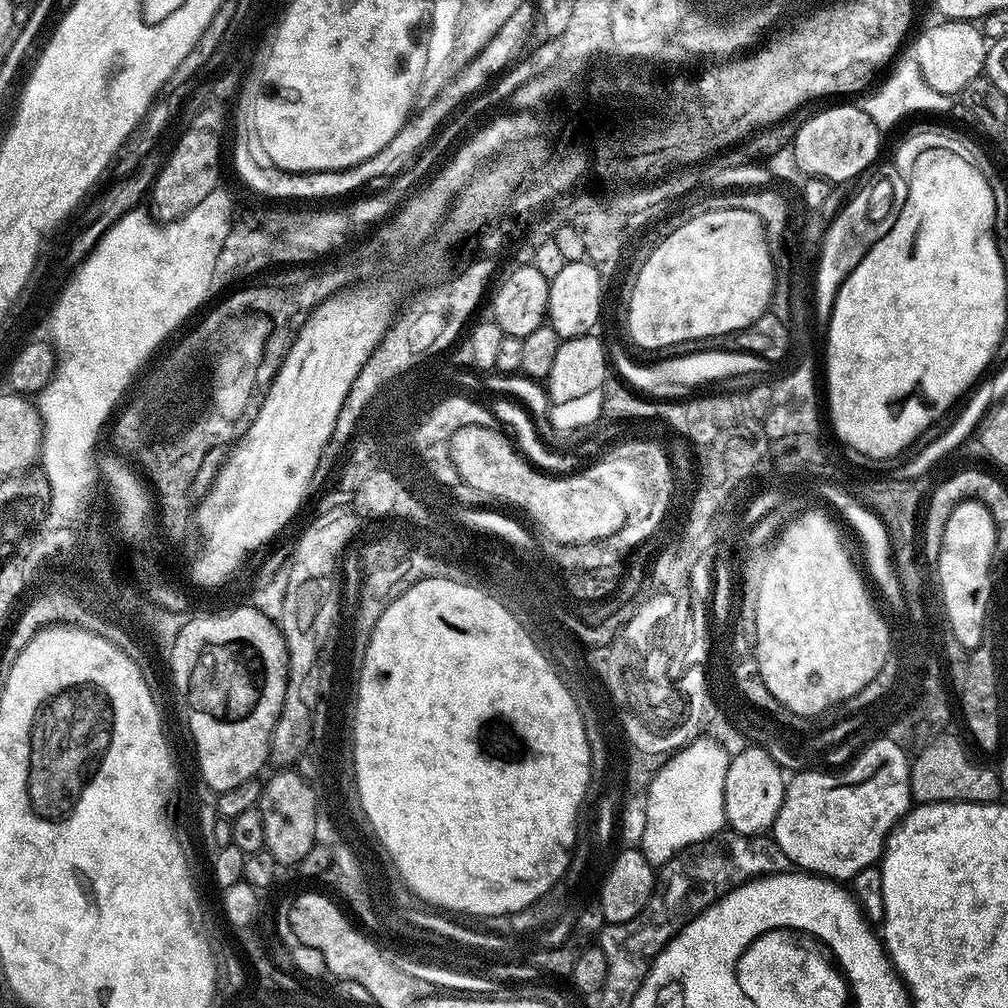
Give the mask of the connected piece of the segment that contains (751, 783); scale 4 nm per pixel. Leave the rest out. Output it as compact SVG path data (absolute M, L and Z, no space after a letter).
M751 748L739 749L729 759L724 787L724 819L731 831L746 836L759 836L771 829L782 806L785 785L782 776L776 773L776 767L775 763L768 761L768 756Z

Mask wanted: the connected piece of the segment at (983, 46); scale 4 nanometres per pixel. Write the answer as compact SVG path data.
M941 19L939 23L932 24L917 34L916 41L913 42L912 49L910 49L910 55L922 69L922 78L930 92L937 92L942 98L959 97L964 88L970 86L970 82L974 82L974 78L978 78L983 73L989 41L973 21Z

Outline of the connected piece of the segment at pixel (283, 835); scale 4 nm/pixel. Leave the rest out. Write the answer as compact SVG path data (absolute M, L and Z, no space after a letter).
M276 770L267 781L263 781L260 790L258 809L265 830L264 847L274 854L277 865L291 864L297 866L309 854L312 847L318 844L316 838L316 818L318 811L314 804L317 789L307 780L303 780L296 770Z

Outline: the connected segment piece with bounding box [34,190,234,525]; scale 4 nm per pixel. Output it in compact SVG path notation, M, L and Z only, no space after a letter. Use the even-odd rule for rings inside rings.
M223 190L206 194L206 198L202 198L194 210L177 220L161 222L145 212L127 212L117 222L115 230L107 232L92 245L88 257L71 273L76 284L72 284L68 292L61 290L64 300L60 300L60 308L56 308L56 320L52 320L52 332L56 332L56 343L52 345L56 368L52 371L50 382L35 397L34 403L40 411L42 425L38 464L49 480L51 499L54 501L50 518L58 525L77 519L78 512L72 509L71 500L86 499L92 492L92 483L97 483L98 468L87 453L96 425L100 424L109 405L116 400L124 384L128 383L132 369L152 351L153 344L180 320L189 323L193 319L197 299L205 296L210 278L213 277L214 264L224 248L228 233L234 228L232 196Z

